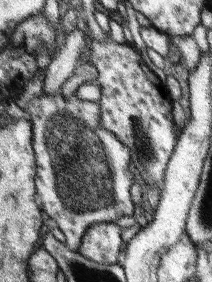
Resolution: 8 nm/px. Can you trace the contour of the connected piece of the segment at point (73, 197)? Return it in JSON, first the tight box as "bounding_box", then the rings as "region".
{"bounding_box":[24,92,134,251],"region":[[[62,92],[55,96],[41,96],[33,98],[24,110],[31,115],[33,148],[36,153],[36,191],[40,195],[41,208],[49,215],[66,237],[65,245],[78,251],[83,245],[84,235],[93,223],[117,221],[124,215],[134,216],[134,203],[129,189],[133,185],[133,173],[129,170],[131,157],[129,148],[121,143],[115,135],[103,130],[100,124],[99,102],[88,102],[77,98],[76,94],[68,99]]]}

